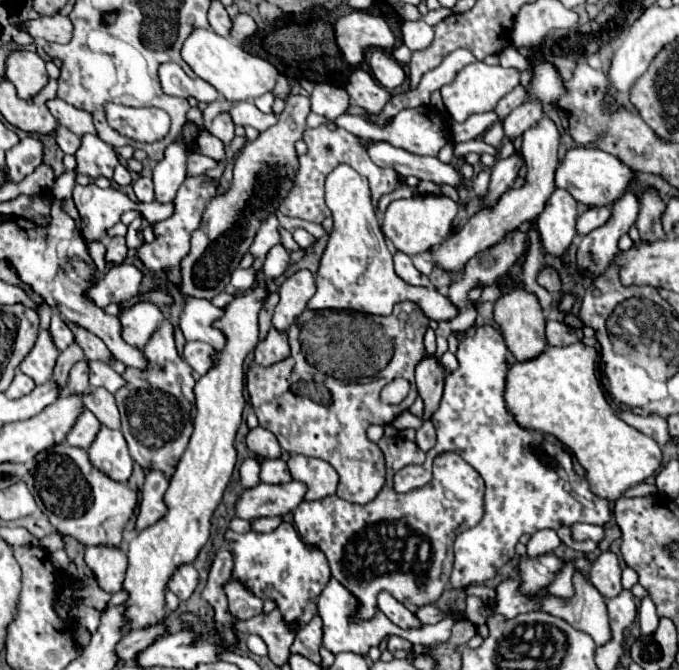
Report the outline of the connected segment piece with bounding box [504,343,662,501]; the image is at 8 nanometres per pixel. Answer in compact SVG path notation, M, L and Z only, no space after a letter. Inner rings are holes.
M584 343L546 347L538 357L512 361L506 375L504 399L510 415L524 429L554 435L580 461L598 497L618 499L628 487L642 483L662 463L662 451L654 439L626 425L606 401L596 373L596 349Z

